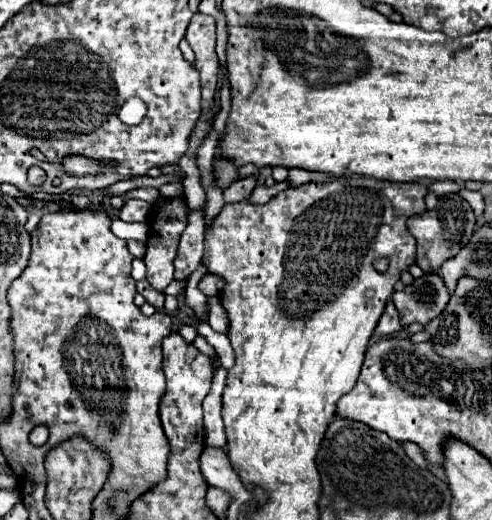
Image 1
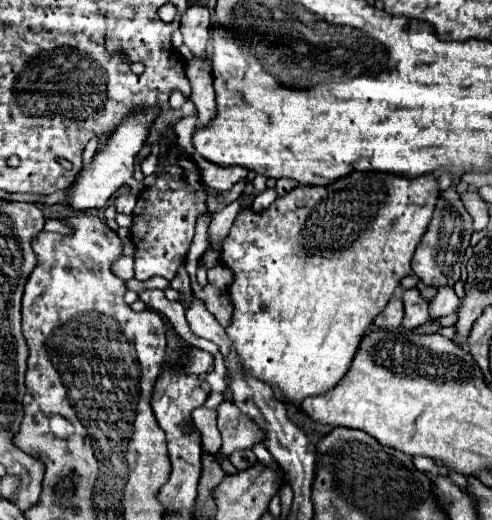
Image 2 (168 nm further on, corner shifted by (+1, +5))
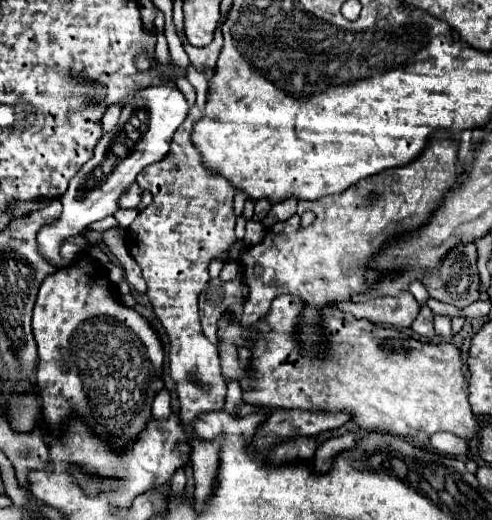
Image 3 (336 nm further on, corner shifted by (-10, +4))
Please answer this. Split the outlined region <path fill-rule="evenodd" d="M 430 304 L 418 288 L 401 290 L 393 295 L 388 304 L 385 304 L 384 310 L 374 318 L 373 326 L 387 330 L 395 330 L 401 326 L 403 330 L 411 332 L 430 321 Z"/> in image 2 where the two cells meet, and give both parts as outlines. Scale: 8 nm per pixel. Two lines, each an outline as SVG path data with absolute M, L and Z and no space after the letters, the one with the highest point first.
M418 288L401 290L400 295L405 308L404 319L401 323L403 330L411 332L414 328L430 321L429 307L431 302L424 299Z
M400 293L393 295L384 310L373 320L373 326L377 329L395 330L401 326L404 319L405 308Z

